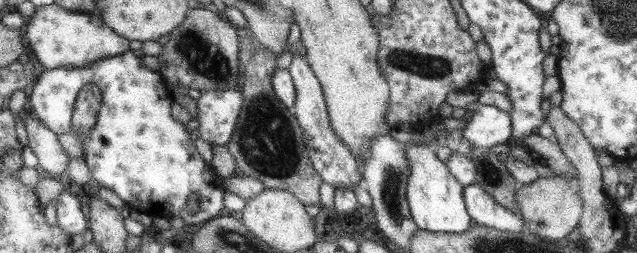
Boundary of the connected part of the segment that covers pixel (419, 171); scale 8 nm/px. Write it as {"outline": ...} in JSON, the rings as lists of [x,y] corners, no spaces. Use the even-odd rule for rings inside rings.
{"outline":[[[426,145],[406,147],[406,156],[410,162],[410,177],[407,185],[407,201],[412,219],[420,230],[434,233],[462,233],[472,225],[472,217],[464,207],[465,195],[462,195],[462,183],[456,179],[446,163],[436,159],[436,153]]]}

